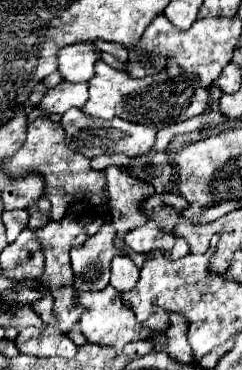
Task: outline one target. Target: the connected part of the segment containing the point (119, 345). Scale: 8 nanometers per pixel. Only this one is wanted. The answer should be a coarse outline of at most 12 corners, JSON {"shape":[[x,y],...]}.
{"shape":[[112,286],[78,292],[86,342],[122,352],[160,326],[140,324]]}

